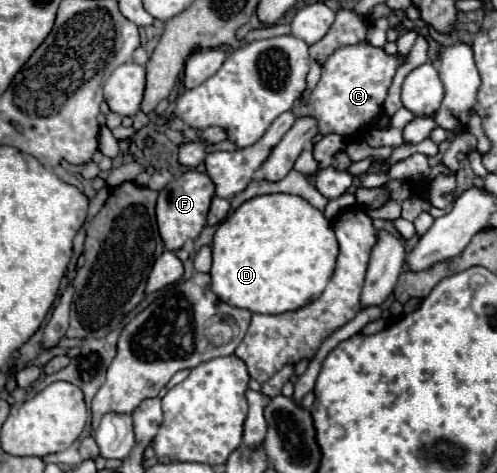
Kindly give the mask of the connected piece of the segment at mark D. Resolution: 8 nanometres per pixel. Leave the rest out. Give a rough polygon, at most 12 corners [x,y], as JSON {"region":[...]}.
{"region":[[304,198],[244,202],[216,230],[212,292],[258,314],[318,298],[332,222]]}

